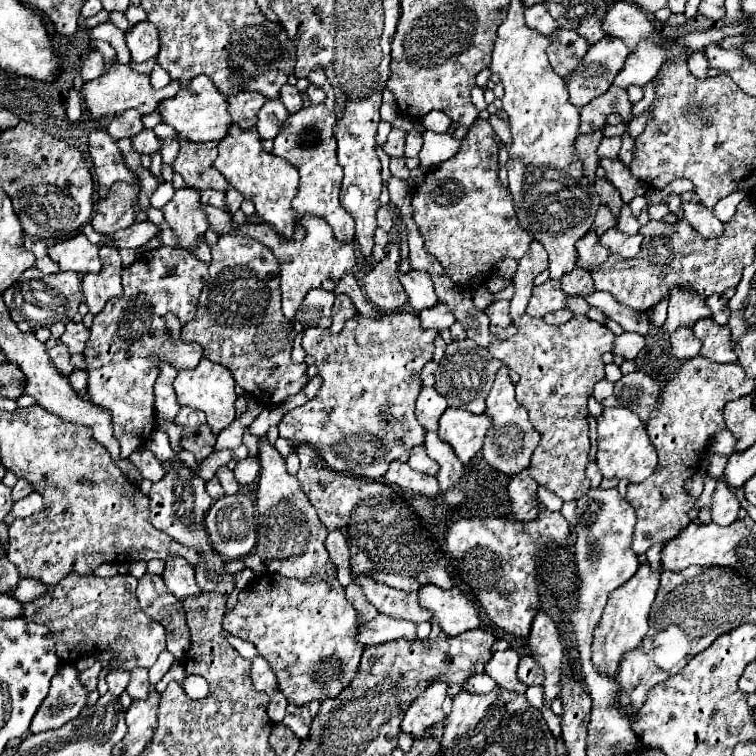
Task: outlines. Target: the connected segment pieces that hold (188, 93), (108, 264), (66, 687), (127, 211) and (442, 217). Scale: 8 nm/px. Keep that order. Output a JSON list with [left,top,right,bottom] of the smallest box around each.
[[157,75,233,143],[83,247,123,315],[29,665,87,733],[91,183,139,235],[411,119,533,291]]

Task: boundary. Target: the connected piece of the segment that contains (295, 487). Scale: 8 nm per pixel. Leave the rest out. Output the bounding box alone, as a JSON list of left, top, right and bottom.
[257,437,335,581]

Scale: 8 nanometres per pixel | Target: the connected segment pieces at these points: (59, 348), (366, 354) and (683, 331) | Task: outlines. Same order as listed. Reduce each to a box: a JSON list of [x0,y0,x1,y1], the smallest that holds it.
[[49,343,75,375],[279,313,437,479],[669,327,701,361]]

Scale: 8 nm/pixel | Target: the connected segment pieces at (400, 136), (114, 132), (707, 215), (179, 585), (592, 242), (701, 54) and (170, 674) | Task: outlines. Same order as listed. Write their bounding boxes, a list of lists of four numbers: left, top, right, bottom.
[[385,129,407,157],[107,111,143,139],[683,203,723,237],[163,559,201,599],[577,231,609,269],[687,49,723,79],[155,663,187,693]]

